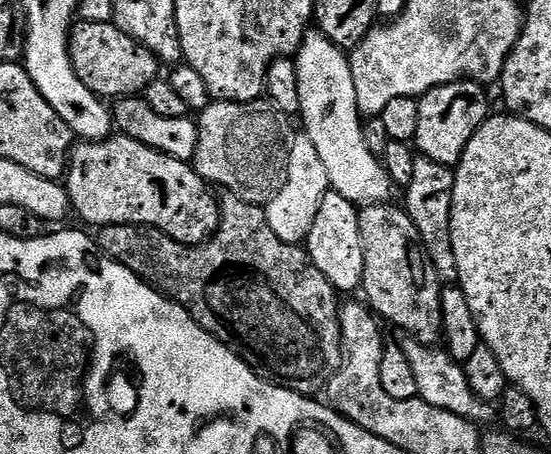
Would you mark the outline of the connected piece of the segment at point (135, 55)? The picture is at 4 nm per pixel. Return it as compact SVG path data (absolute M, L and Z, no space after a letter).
M76 21L71 28L67 51L71 53L71 63L81 84L104 100L142 95L148 84L161 74L161 63L155 54L137 40L125 36L125 32L121 32L114 21L105 24Z

